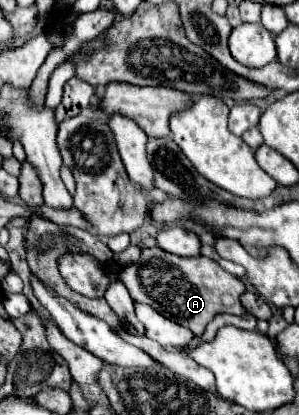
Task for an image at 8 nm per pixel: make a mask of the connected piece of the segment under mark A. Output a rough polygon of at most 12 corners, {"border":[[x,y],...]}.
{"border":[[158,246],[120,268],[134,302],[202,336],[242,280]]}

